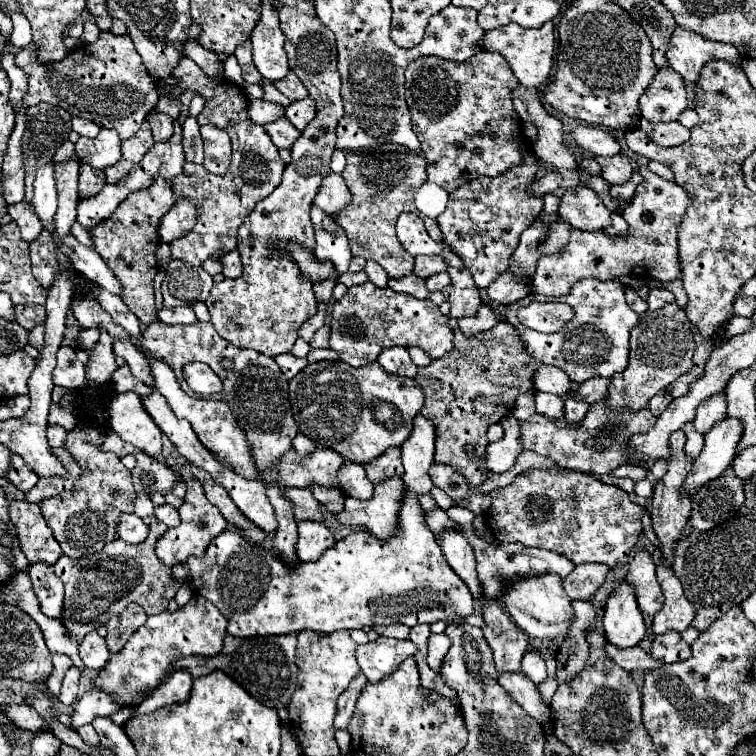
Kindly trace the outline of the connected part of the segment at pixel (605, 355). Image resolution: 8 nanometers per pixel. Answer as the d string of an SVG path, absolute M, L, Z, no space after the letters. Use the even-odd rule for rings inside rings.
M584 278L572 286L568 296L558 298L558 302L570 304L576 316L572 322L568 322L568 326L564 326L564 330L556 334L540 334L522 326L516 316L516 302L506 306L506 322L516 326L528 354L544 364L562 368L574 382L584 382L594 376L612 378L616 372L624 372L628 364L630 332L638 324L638 314L624 300L624 286L616 280L602 282L596 278Z

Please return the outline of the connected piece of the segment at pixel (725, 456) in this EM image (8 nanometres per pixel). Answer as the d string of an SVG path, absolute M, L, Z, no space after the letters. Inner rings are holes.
M734 418L722 420L704 436L704 448L700 456L694 460L692 472L684 480L684 492L692 494L704 482L718 478L734 460L736 442L740 440L740 422Z

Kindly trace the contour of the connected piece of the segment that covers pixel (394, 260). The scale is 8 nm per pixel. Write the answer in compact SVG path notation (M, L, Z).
M376 146L372 150L362 150L360 154L348 154L346 156L348 164L342 172L342 178L348 184L348 190L352 192L352 206L348 206L346 210L342 210L336 218L336 222L342 226L342 230L348 234L350 240L350 248L352 248L352 256L362 256L366 260L374 260L378 262L386 274L390 278L400 278L406 274L412 274L414 270L414 256L408 254L402 244L396 238L394 226L396 220L402 212L416 212L416 204L414 204L414 192L418 188L418 184L426 182L426 160L414 152L400 152L396 148L390 146Z

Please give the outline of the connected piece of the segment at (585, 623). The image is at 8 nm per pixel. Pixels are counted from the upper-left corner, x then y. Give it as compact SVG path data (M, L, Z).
M574 602L576 622L572 622L572 642L562 642L556 652L556 684L572 682L580 670L584 670L588 660L590 644L586 640L586 632L590 630L590 622L594 622L596 612L592 602Z

